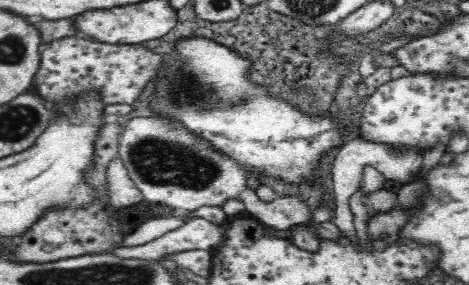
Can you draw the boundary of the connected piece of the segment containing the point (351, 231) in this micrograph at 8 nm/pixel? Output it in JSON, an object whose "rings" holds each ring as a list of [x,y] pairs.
{"rings":[[[352,140],[348,144],[344,144],[340,148],[340,152],[336,152],[334,160],[328,164],[330,168],[330,178],[332,178],[332,190],[334,190],[334,198],[336,198],[336,216],[334,216],[334,224],[340,228],[340,234],[342,238],[348,238],[354,246],[356,246],[356,226],[354,226],[354,216],[350,212],[350,196],[356,194],[360,188],[362,188],[362,168],[366,164],[372,164],[374,168],[378,168],[384,178],[388,180],[400,180],[400,182],[412,182],[414,176],[420,172],[420,166],[422,166],[422,156],[418,154],[410,154],[410,152],[404,152],[404,154],[396,154],[392,152],[390,148],[386,148],[384,144],[370,144],[370,142],[362,142],[362,140]]]}

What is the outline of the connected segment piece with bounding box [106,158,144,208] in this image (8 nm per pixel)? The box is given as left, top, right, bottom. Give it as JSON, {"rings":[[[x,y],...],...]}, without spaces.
{"rings":[[[112,158],[108,164],[108,186],[110,186],[110,204],[116,208],[124,208],[128,204],[136,204],[142,200],[142,192],[132,184],[128,170],[120,158]]]}

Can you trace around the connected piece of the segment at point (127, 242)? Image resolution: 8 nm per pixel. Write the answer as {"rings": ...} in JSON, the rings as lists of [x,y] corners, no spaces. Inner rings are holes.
{"rings":[[[150,218],[146,222],[142,222],[140,226],[136,226],[136,230],[132,230],[128,236],[124,236],[120,242],[120,248],[144,246],[144,244],[148,244],[168,232],[174,232],[182,226],[184,226],[182,218]]]}

